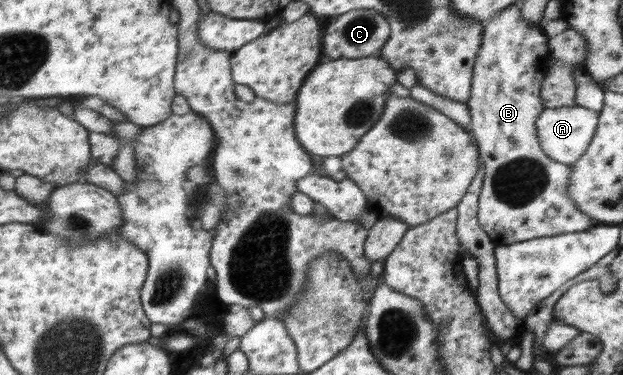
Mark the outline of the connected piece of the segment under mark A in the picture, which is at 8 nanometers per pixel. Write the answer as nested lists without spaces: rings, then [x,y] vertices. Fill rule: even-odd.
[[[579,106],[544,108],[536,119],[537,138],[541,150],[555,162],[571,167],[585,154],[595,136],[598,125],[598,111]]]

